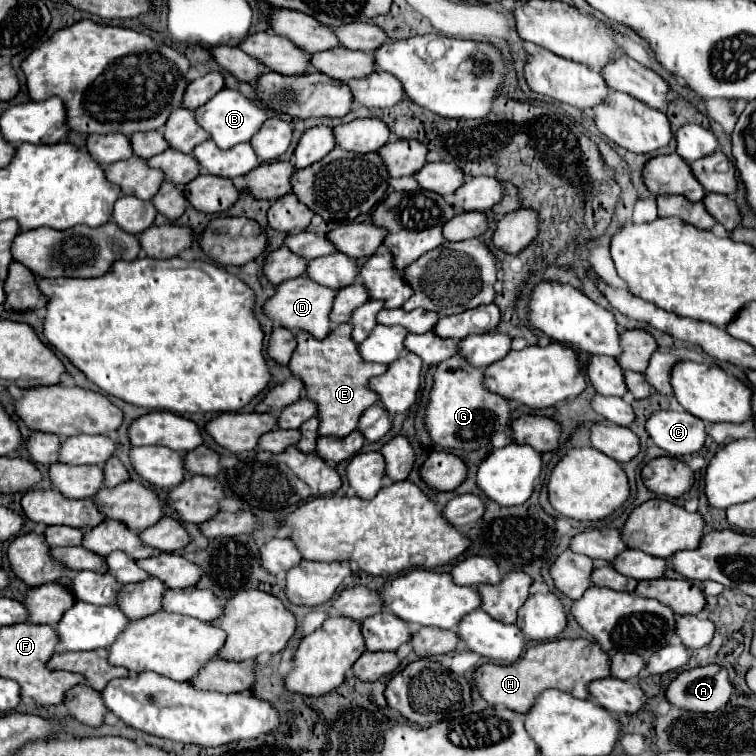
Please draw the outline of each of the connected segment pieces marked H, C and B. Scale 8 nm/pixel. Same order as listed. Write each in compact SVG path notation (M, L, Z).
M548 640L544 644L528 648L514 664L482 664L474 672L474 682L480 696L492 706L506 706L514 712L526 712L532 708L536 696L548 688L568 692L574 698L586 700L588 684L598 678L610 676L608 654L590 640Z
M660 410L648 418L646 432L670 456L694 454L706 440L706 424L690 412Z
M224 88L214 98L210 98L206 104L196 108L194 118L210 134L210 138L216 142L216 146L226 150L226 148L232 148L232 146L236 146L240 142L250 142L250 138L260 130L260 126L264 124L264 120L268 116L252 100L244 98L236 90Z

